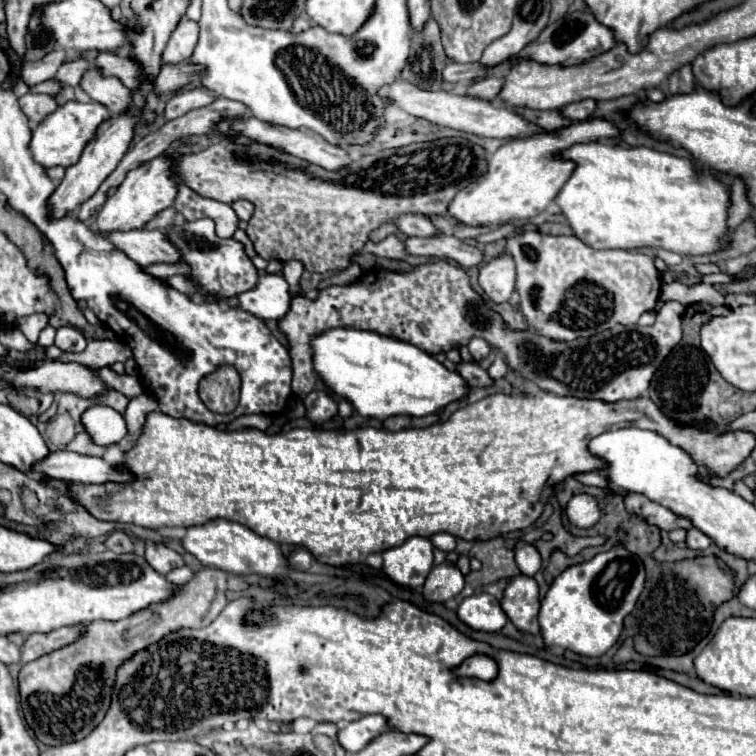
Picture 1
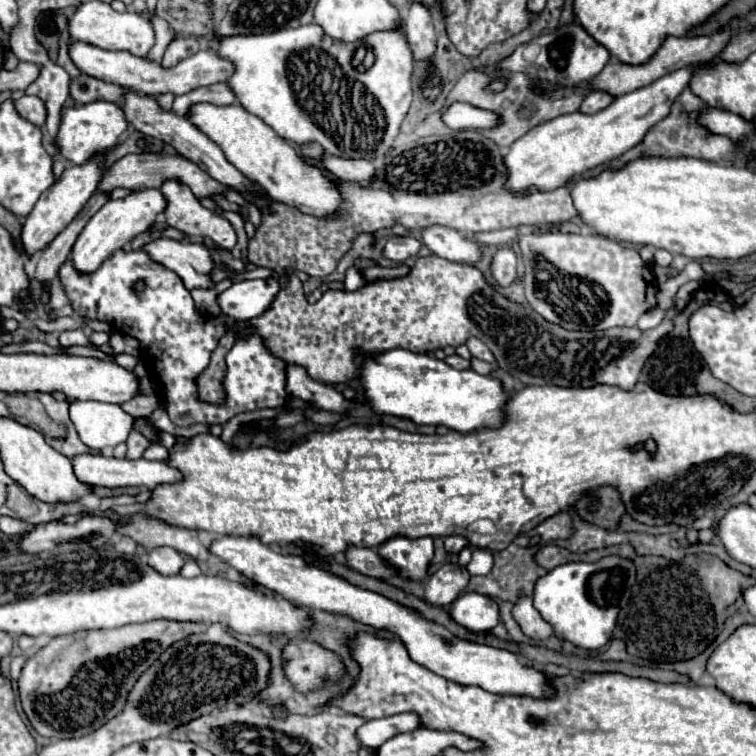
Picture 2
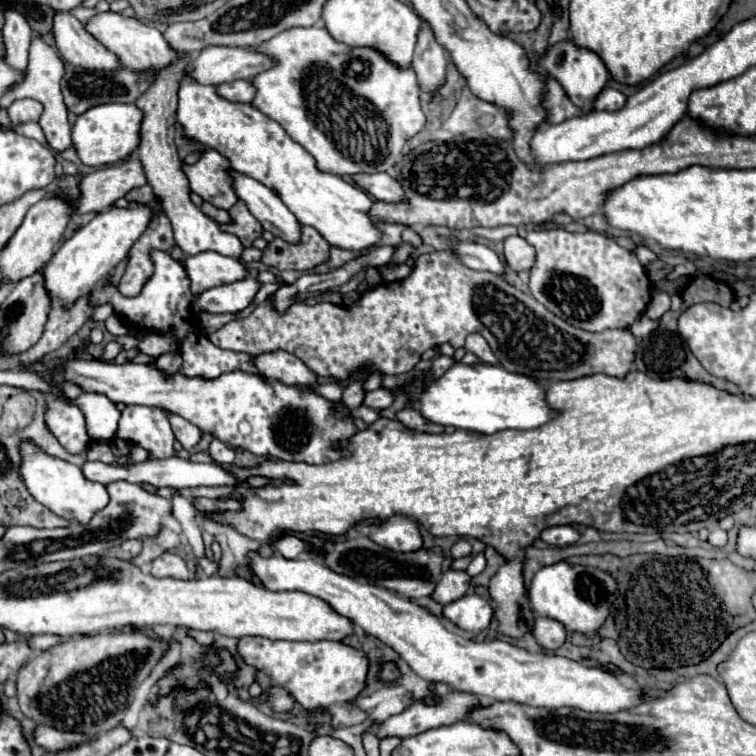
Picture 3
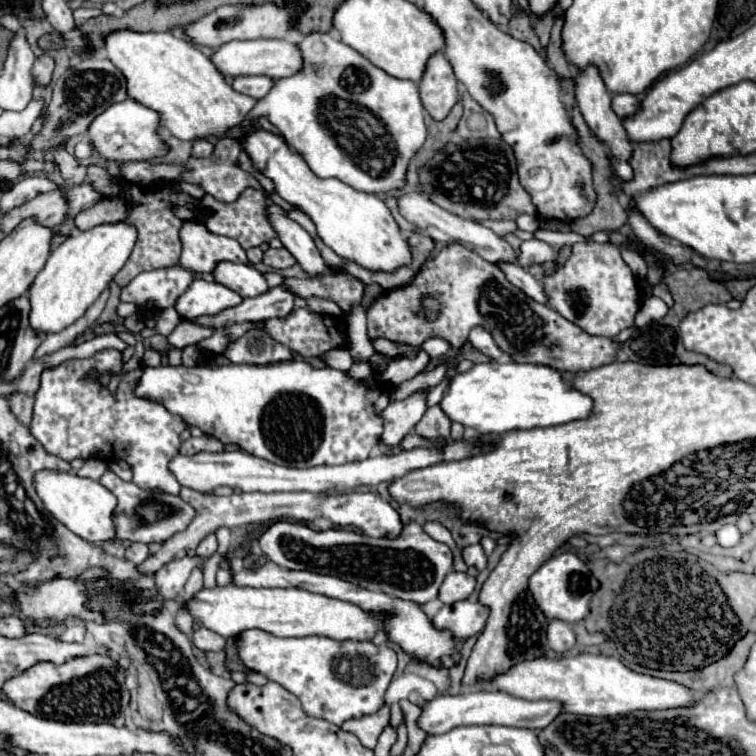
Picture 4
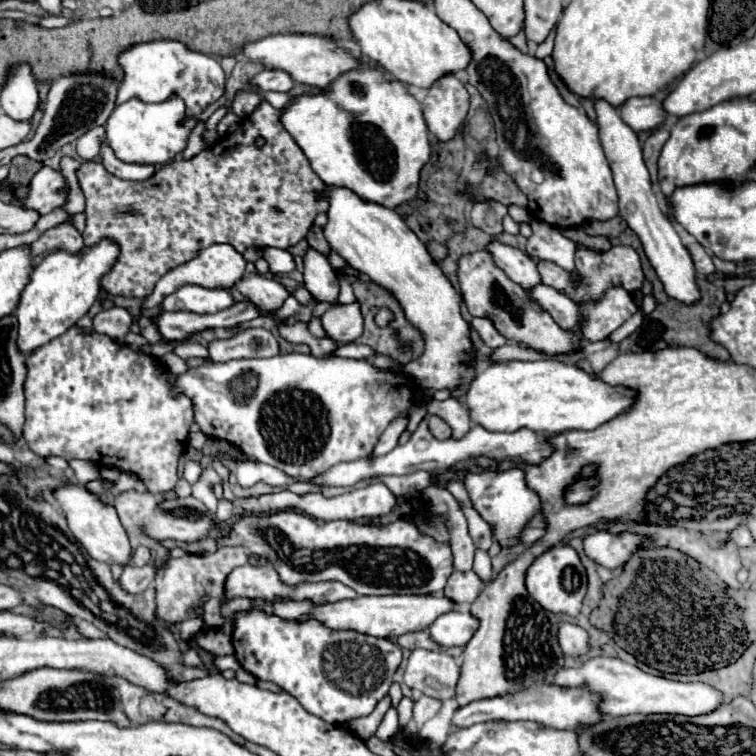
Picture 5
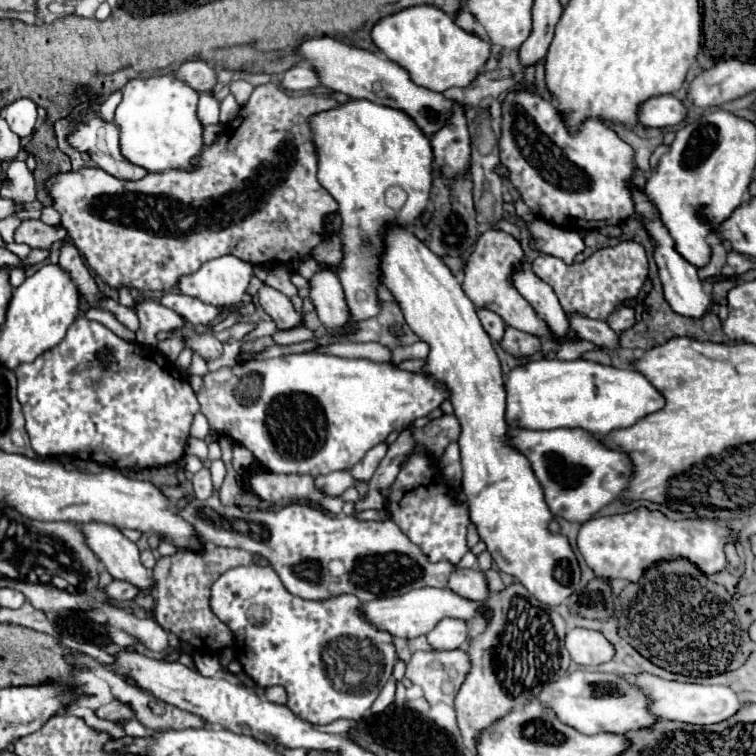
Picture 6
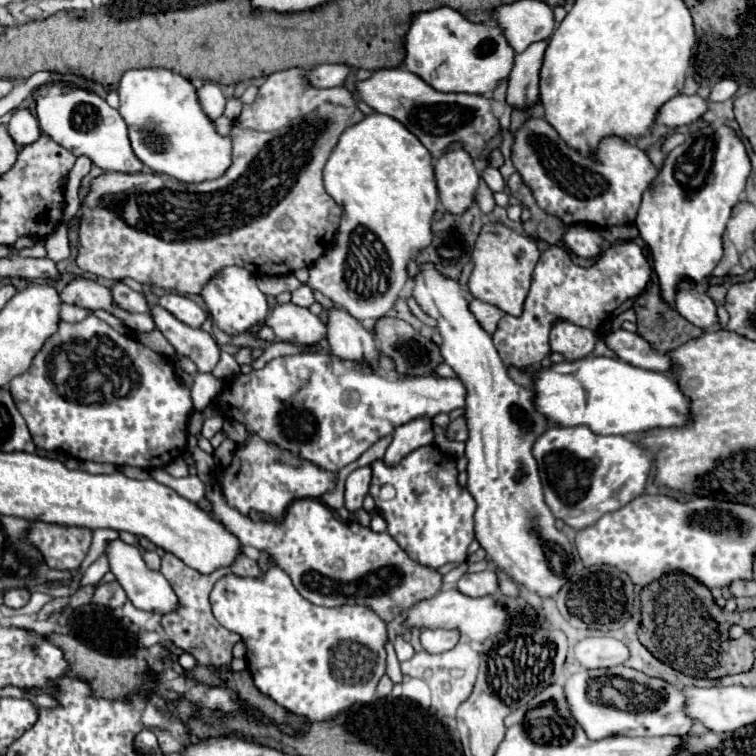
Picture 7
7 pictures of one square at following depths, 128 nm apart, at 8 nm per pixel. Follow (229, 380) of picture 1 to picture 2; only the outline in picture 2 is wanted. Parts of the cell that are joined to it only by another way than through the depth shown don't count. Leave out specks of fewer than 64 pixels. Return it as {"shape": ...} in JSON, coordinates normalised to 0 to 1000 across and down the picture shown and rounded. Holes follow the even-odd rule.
{"shape":[[[302,439],[288,460],[280,468],[278,484],[262,503],[262,519],[267,529],[275,529],[278,534],[296,534],[296,513],[291,513],[291,503],[296,503],[296,471],[310,458],[310,442]]]}

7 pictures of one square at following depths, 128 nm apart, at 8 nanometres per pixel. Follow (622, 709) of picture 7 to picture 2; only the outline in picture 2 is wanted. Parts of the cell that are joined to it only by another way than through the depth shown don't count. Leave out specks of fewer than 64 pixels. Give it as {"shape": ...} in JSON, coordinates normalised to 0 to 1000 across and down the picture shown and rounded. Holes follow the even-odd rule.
{"shape":[[[545,942],[534,944],[521,944],[500,952],[487,952],[471,966],[471,979],[479,989],[492,989],[497,992],[508,979],[529,971],[529,968],[542,968],[556,963],[556,952]]]}

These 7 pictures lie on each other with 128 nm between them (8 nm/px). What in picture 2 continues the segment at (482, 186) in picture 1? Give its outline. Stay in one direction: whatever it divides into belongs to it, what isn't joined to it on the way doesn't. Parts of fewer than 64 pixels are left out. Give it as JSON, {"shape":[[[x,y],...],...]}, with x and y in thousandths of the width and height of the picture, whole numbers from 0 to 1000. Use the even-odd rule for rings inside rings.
{"shape":[[[915,87],[886,95],[860,114],[849,114],[839,122],[817,127],[810,138],[788,151],[749,151],[738,153],[728,161],[720,161],[704,169],[698,177],[677,188],[667,204],[667,220],[672,225],[672,235],[667,249],[680,259],[696,259],[701,249],[712,254],[728,254],[741,246],[749,246],[757,235],[783,225],[794,217],[802,217],[841,190],[849,188],[852,177],[876,156],[884,153],[889,135],[913,111]]]}

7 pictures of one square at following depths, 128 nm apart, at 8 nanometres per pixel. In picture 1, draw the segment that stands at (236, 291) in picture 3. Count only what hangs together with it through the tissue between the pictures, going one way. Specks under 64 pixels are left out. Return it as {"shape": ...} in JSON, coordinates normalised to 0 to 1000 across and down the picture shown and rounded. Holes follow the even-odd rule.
{"shape":[[[347,362],[336,384],[302,397],[302,402],[320,407],[347,423],[370,423],[381,413],[386,394],[389,389],[384,386],[384,376],[373,362]]]}

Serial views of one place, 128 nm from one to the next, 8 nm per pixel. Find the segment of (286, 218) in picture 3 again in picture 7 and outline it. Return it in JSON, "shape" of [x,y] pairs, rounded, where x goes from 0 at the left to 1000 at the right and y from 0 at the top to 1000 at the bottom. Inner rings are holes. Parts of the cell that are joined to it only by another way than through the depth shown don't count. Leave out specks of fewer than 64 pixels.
{"shape":[[[450,405],[434,407],[431,434],[434,434],[431,450],[437,455],[439,468],[455,476],[489,481],[495,487],[503,484],[503,468],[492,439],[476,423],[463,418],[455,407]]]}

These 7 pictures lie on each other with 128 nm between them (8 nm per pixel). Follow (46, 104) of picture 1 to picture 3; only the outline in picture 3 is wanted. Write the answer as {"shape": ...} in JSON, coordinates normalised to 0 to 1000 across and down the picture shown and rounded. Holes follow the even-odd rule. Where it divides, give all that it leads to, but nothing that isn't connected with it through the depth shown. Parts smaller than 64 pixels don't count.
{"shape":[[[32,130],[32,132],[21,132],[16,135],[16,140],[11,143],[11,151],[16,156],[19,164],[32,164],[32,161],[50,161],[53,151],[56,151],[56,138],[50,132],[42,130]]]}

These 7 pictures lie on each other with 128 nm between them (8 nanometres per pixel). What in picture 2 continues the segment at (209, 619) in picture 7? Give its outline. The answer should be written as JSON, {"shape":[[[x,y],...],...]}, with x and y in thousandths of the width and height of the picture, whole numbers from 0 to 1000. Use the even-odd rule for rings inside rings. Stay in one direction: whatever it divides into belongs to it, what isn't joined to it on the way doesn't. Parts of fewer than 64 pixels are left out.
{"shape":[[[204,725],[196,730],[196,746],[217,762],[235,759],[243,749],[243,738],[230,725]]]}

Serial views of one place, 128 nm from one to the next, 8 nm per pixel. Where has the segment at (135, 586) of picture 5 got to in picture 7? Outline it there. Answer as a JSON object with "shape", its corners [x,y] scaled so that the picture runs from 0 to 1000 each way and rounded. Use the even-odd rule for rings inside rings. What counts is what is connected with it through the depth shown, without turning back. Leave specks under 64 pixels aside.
{"shape":[[[143,770],[127,778],[122,796],[132,799],[132,802],[143,802],[143,804],[161,804],[167,799],[167,783],[161,780],[161,775],[156,770]]]}

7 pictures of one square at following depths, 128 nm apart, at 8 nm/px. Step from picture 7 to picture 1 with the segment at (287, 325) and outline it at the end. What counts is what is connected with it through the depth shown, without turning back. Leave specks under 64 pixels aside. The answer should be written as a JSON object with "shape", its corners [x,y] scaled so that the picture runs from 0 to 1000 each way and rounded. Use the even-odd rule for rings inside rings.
{"shape":[[[169,304],[169,307],[140,307],[138,310],[159,333],[164,333],[172,344],[185,352],[196,352],[204,347],[233,347],[233,328],[217,315],[212,304]]]}

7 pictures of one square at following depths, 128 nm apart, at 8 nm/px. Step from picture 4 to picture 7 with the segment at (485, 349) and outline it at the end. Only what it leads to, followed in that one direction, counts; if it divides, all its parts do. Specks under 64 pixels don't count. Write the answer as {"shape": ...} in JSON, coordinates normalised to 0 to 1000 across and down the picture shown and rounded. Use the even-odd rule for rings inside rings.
{"shape":[[[622,394],[622,410],[624,415],[630,418],[630,423],[635,426],[635,431],[646,439],[646,442],[653,442],[661,421],[664,421],[664,410],[646,402],[646,399],[638,399],[632,394]]]}

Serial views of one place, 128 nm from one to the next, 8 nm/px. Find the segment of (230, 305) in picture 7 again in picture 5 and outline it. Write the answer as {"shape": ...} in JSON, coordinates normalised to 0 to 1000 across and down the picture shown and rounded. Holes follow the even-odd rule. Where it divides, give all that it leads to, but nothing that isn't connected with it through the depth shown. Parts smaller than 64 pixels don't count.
{"shape":[[[280,323],[275,328],[265,328],[265,333],[254,344],[249,344],[249,349],[233,352],[228,360],[222,360],[206,373],[204,386],[193,392],[193,397],[188,399],[188,407],[212,405],[212,399],[222,389],[233,386],[243,376],[262,376],[270,381],[307,381],[323,365],[323,360],[325,360],[325,344],[320,341],[317,333],[312,333],[312,328],[307,328],[307,323]]]}

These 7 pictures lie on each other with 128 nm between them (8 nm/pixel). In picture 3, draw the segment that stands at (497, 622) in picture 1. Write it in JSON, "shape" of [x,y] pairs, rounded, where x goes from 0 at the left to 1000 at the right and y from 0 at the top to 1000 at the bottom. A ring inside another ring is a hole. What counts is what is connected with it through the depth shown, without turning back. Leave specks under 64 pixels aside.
{"shape":[[[616,786],[608,794],[601,794],[598,799],[593,799],[585,810],[587,817],[593,817],[595,823],[601,823],[606,831],[616,833],[616,836],[638,836],[648,828],[653,807],[651,802],[632,786]]]}

